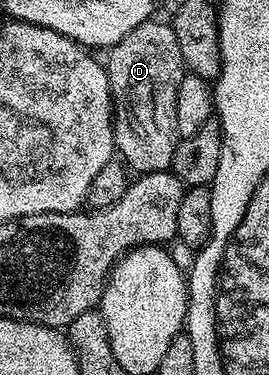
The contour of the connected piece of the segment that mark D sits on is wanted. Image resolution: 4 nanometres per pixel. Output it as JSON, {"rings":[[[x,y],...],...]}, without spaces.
{"rings":[[[153,18],[134,26],[134,30],[130,30],[130,34],[122,38],[122,42],[115,44],[107,56],[108,84],[112,87],[112,134],[119,159],[136,174],[169,171],[178,143],[176,134],[178,86],[186,75],[182,50],[178,50],[178,38],[174,38],[171,23],[164,21],[163,24],[159,18]]]}

